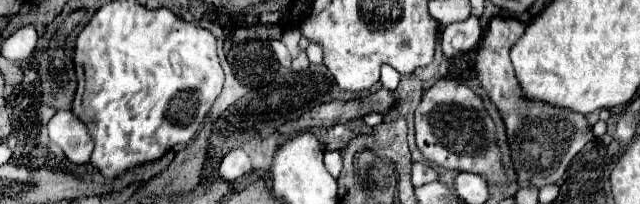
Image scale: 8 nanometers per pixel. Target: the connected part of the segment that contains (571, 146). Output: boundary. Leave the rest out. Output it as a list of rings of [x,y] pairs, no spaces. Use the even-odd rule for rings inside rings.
[[[492,18],[488,30],[478,46],[474,72],[480,86],[486,90],[492,104],[498,108],[506,138],[510,146],[512,166],[518,176],[520,188],[542,188],[548,184],[556,184],[566,172],[572,158],[592,140],[596,140],[592,126],[586,122],[586,116],[576,114],[566,108],[558,108],[546,102],[530,100],[522,94],[522,86],[514,74],[510,62],[510,48],[524,34],[526,24],[514,18]]]

